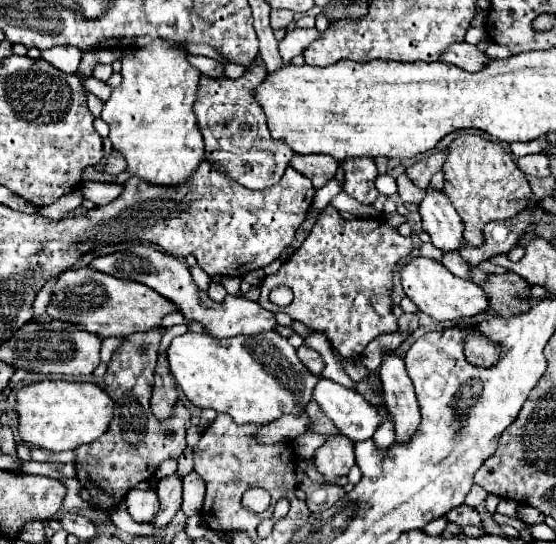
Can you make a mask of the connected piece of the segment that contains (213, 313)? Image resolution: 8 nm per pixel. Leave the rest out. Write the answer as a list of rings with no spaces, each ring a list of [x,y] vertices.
[[[135,245],[127,251],[119,251],[107,257],[97,257],[91,263],[93,269],[109,273],[113,277],[119,279],[131,279],[137,283],[143,283],[151,289],[155,289],[159,295],[163,295],[165,299],[169,299],[171,303],[175,303],[177,311],[183,313],[187,325],[191,321],[197,321],[203,325],[205,333],[209,333],[211,337],[217,339],[229,339],[229,337],[237,337],[237,335],[253,335],[253,333],[261,333],[261,331],[271,331],[277,323],[275,323],[275,315],[267,309],[263,309],[259,303],[245,299],[243,295],[227,295],[223,299],[223,303],[215,303],[209,299],[209,295],[205,291],[201,291],[195,281],[191,279],[189,267],[185,263],[181,263],[177,257],[169,255],[169,253],[161,253],[157,249],[151,249],[151,245]]]

